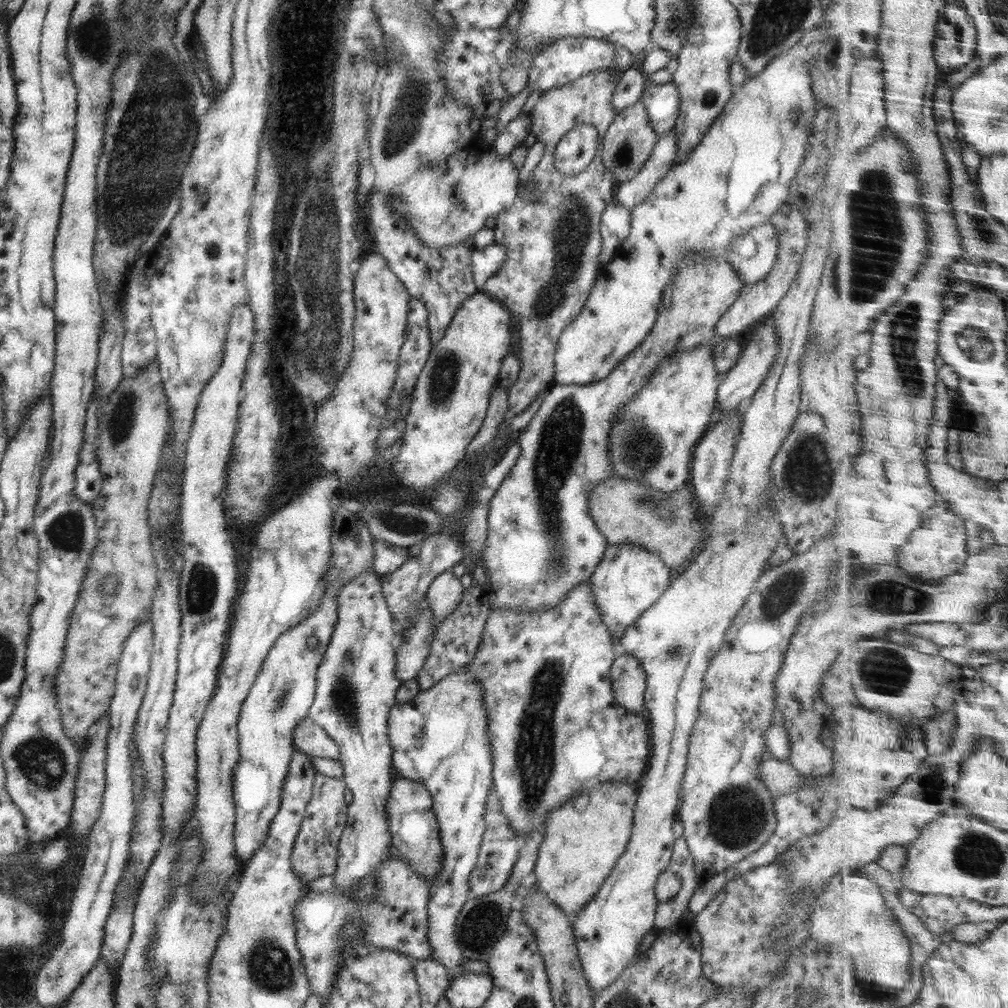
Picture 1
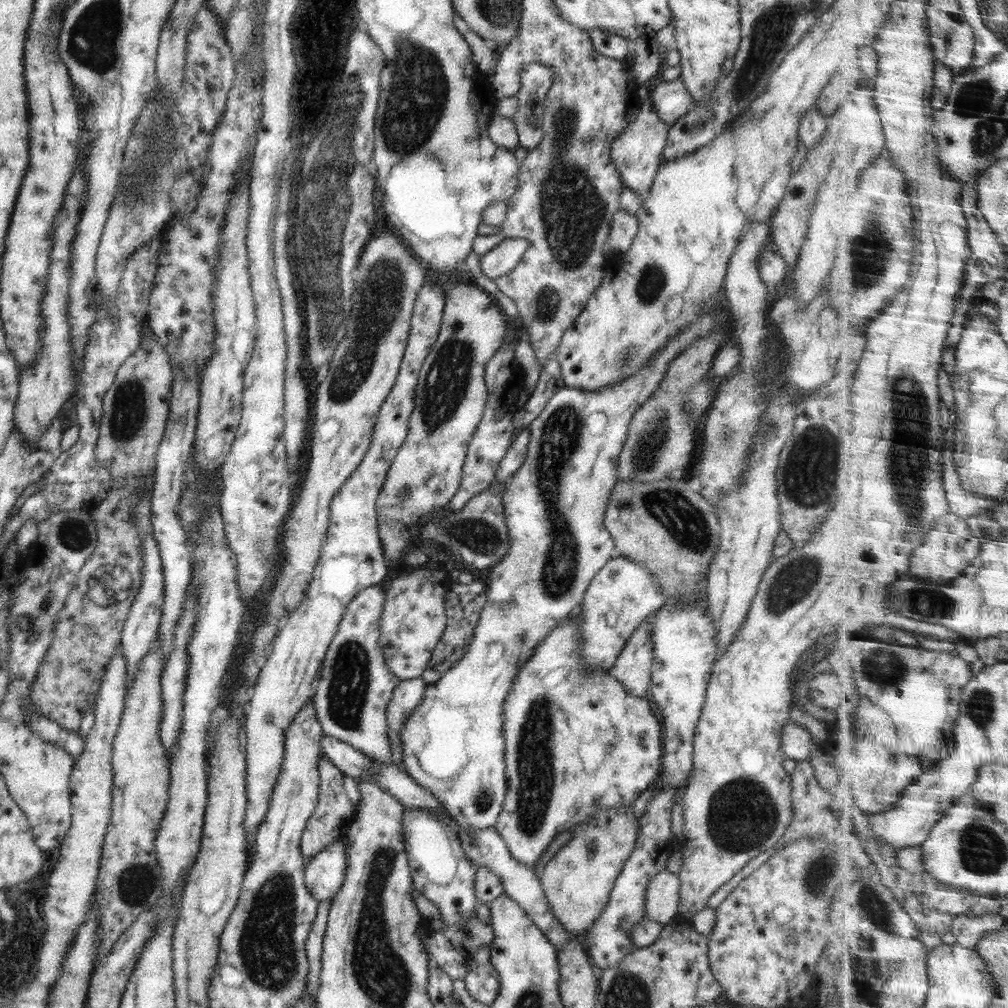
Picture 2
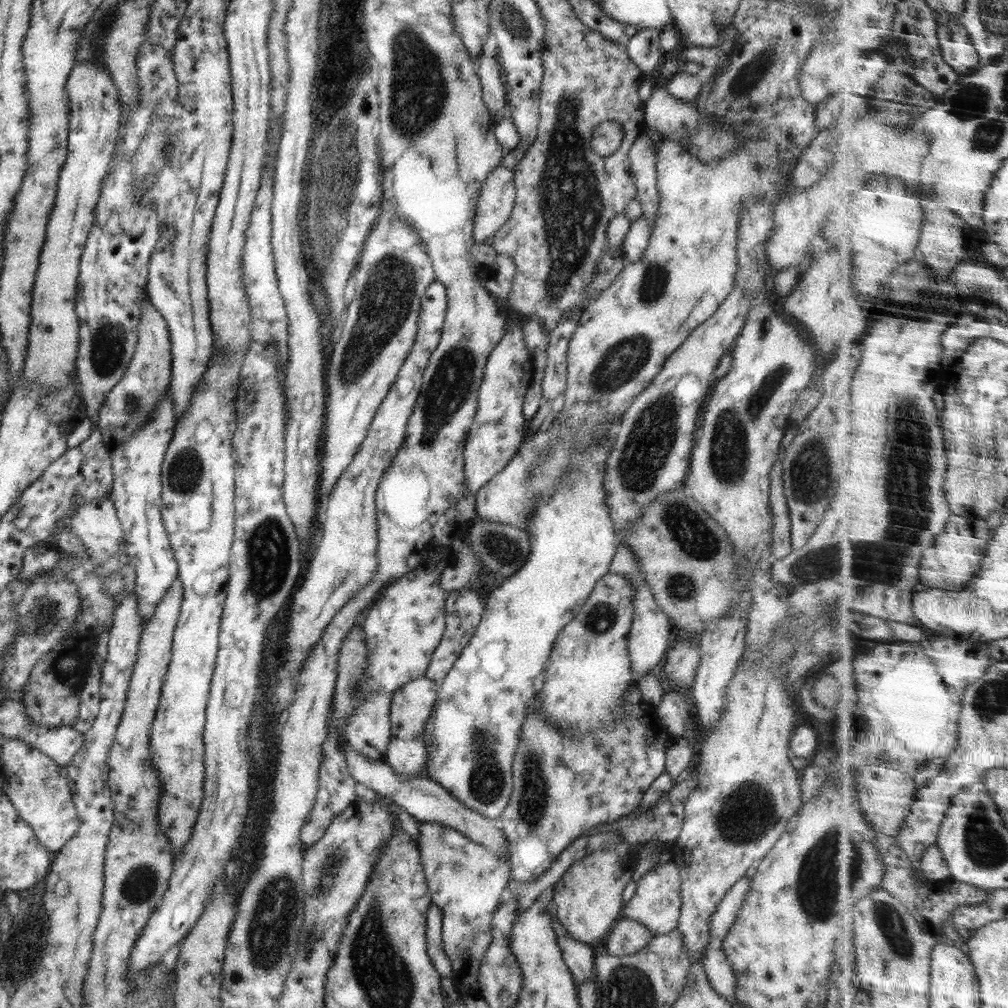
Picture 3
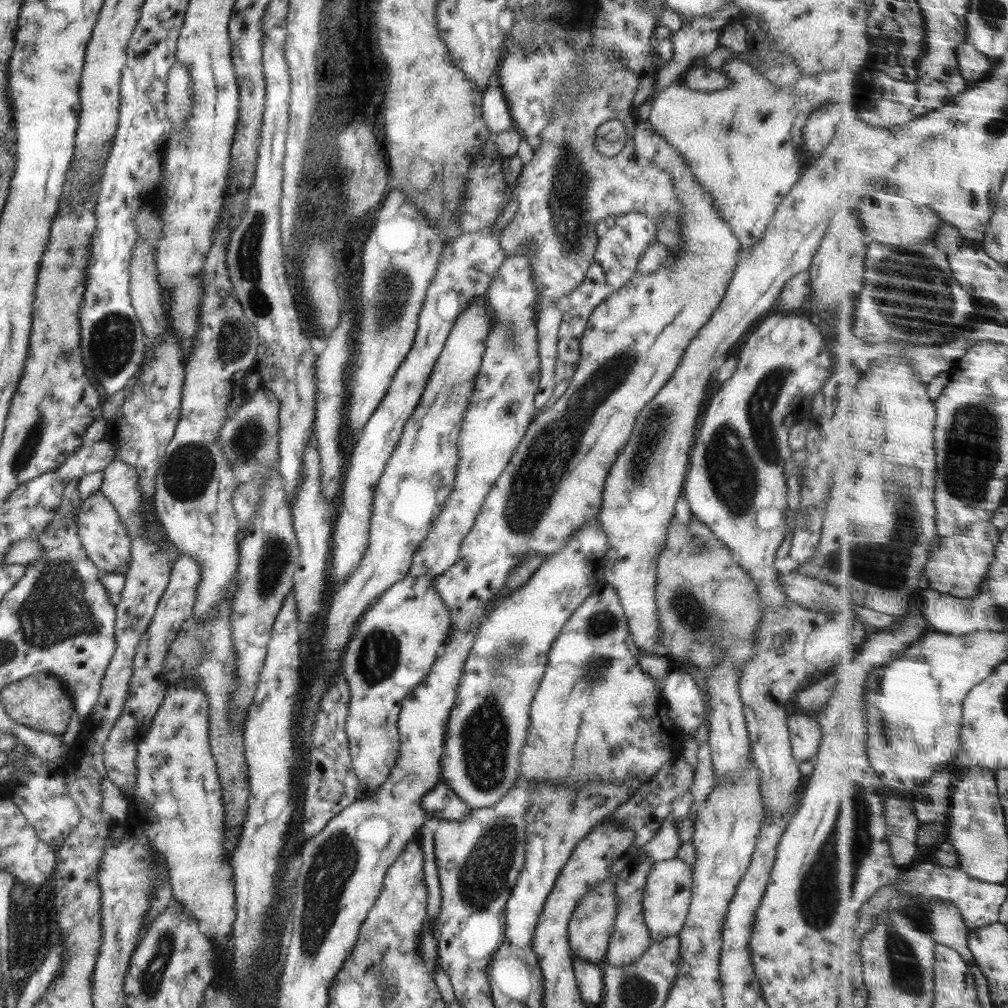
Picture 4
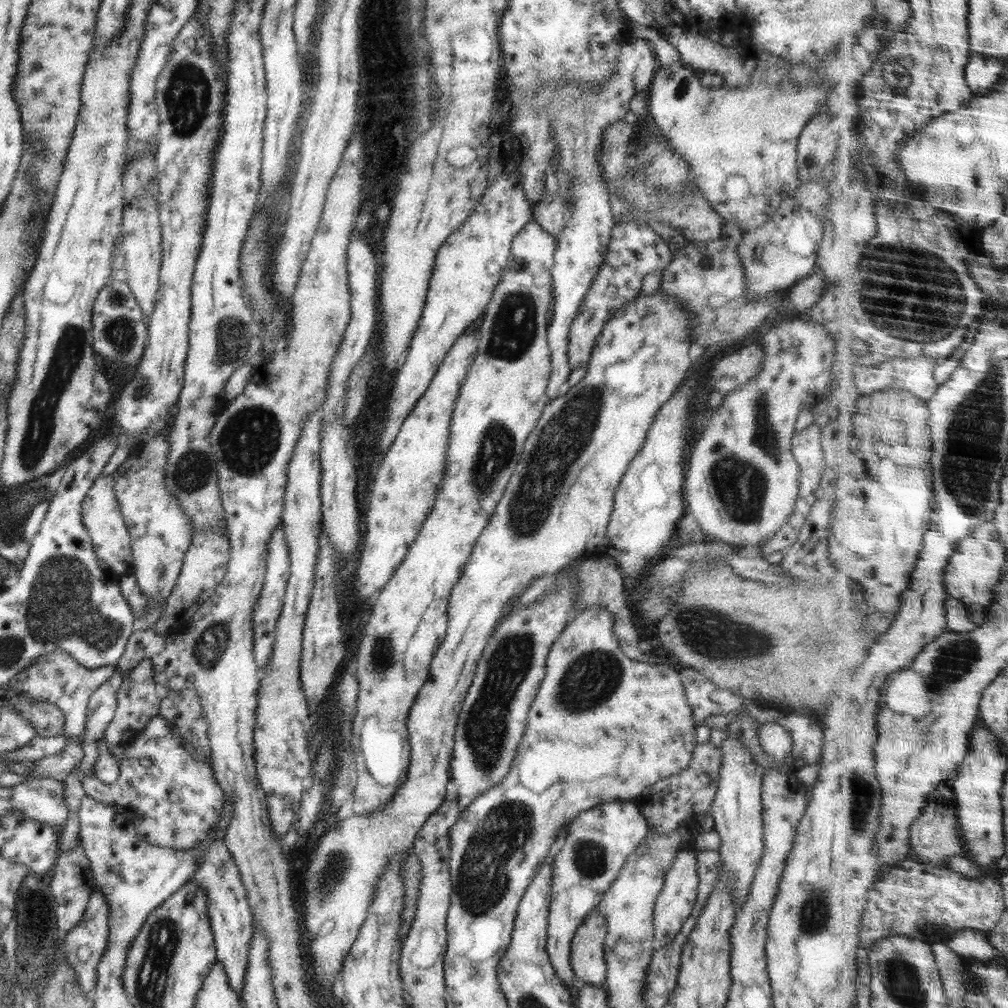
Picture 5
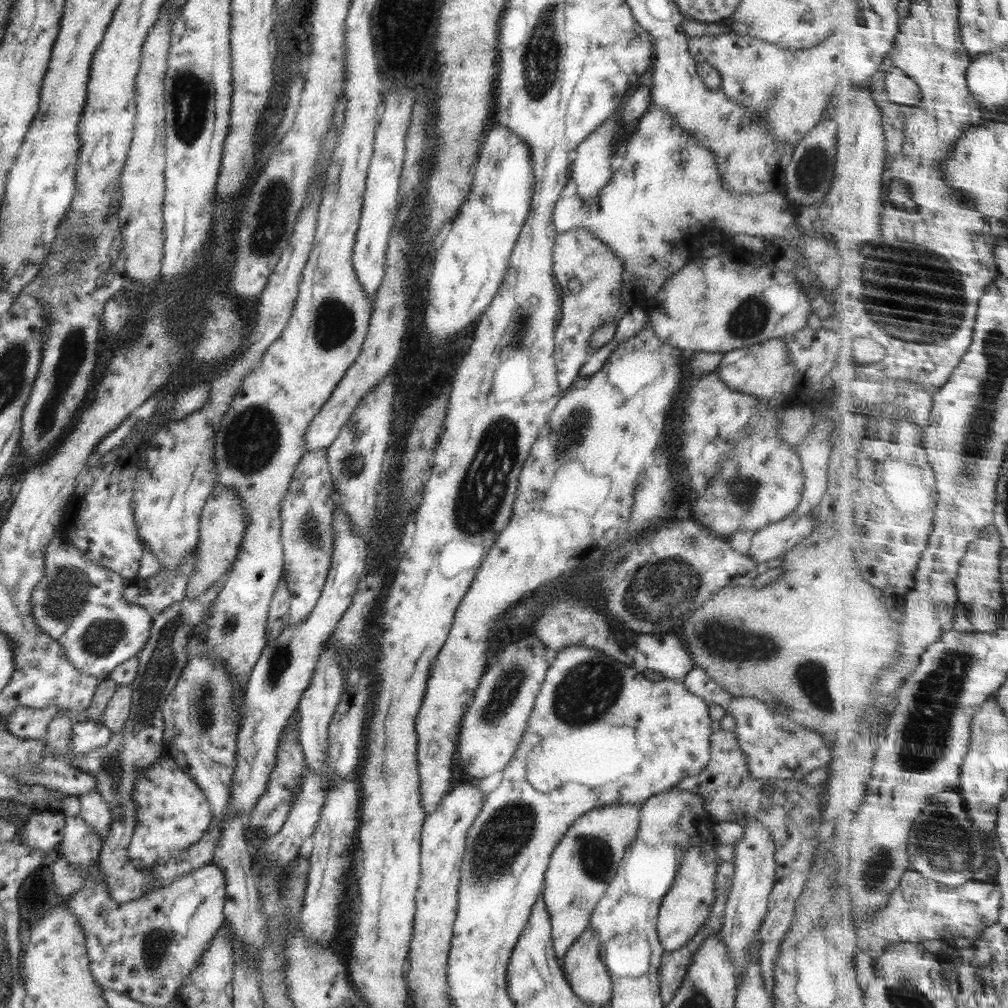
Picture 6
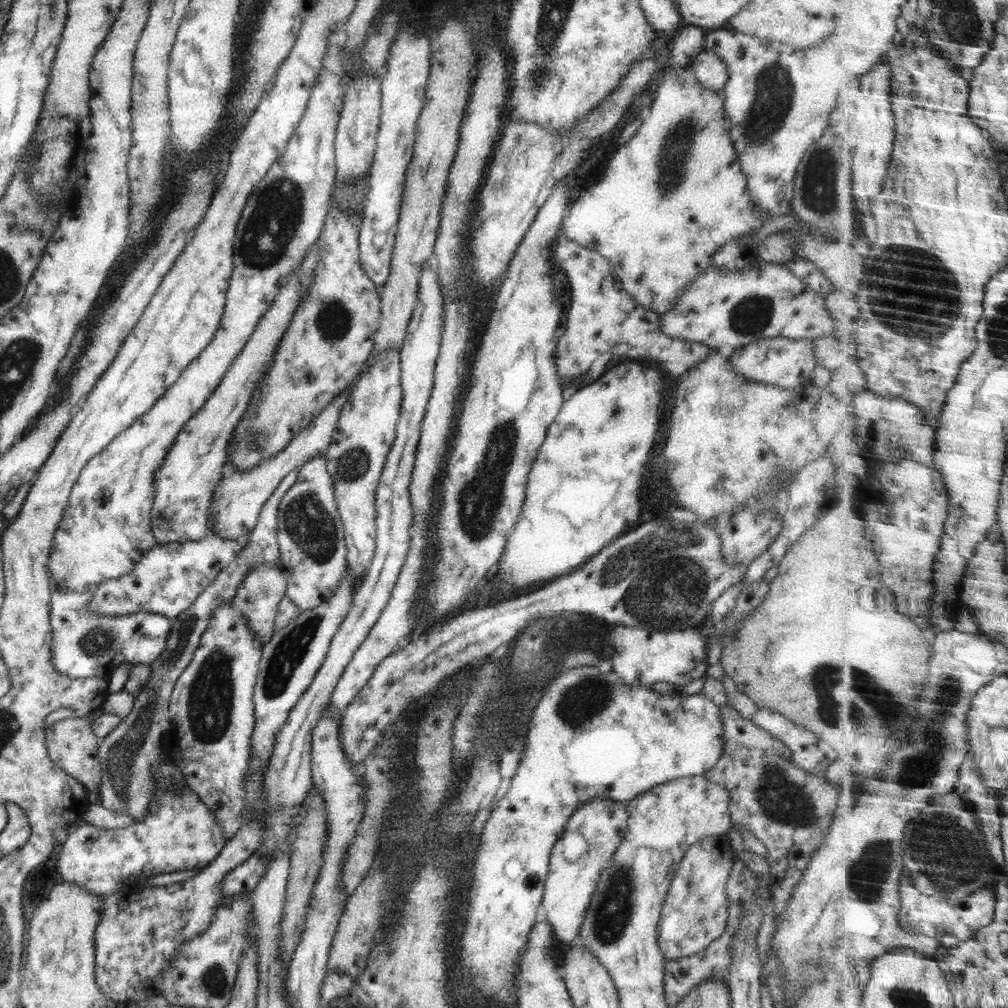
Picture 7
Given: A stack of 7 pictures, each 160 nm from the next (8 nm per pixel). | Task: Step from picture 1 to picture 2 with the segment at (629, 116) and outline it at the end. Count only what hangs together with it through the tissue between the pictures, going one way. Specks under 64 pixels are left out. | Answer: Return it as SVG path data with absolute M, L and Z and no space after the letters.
M648 98L645 101L642 100L642 106L640 106L636 120L628 125L621 136L611 144L609 157L619 172L623 184L632 189L636 195L640 195L643 200L649 195L650 187L661 164L662 151L666 146L669 127L658 118L658 115L653 111L651 99Z

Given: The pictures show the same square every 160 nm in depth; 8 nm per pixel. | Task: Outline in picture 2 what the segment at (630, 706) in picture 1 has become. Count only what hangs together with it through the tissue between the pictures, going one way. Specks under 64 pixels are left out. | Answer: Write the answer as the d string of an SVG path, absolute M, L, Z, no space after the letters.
M655 610L638 625L608 672L625 686L628 694L638 698L645 696L651 685L653 640L650 631L657 614L658 610Z

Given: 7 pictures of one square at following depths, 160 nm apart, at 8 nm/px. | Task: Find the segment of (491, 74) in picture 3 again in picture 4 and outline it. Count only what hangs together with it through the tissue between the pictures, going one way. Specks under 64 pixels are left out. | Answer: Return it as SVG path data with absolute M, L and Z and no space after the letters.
M489 82L481 94L480 115L490 133L493 135L514 128L514 123L510 123L509 105L499 83Z

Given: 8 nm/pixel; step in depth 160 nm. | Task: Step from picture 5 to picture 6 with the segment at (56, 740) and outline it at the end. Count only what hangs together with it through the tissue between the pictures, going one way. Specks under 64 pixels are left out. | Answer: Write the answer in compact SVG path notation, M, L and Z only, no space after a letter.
M100 722L74 723L72 727L71 752L76 755L88 753L95 748L106 746L112 738L113 732Z

